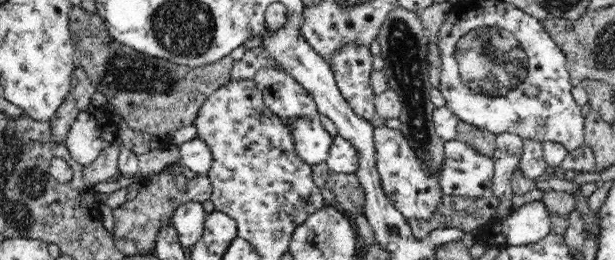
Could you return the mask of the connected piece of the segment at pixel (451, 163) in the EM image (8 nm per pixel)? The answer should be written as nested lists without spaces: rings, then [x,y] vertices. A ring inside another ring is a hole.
[[[458,140],[444,143],[445,164],[440,173],[442,193],[483,199],[493,195],[494,164],[491,158]]]

